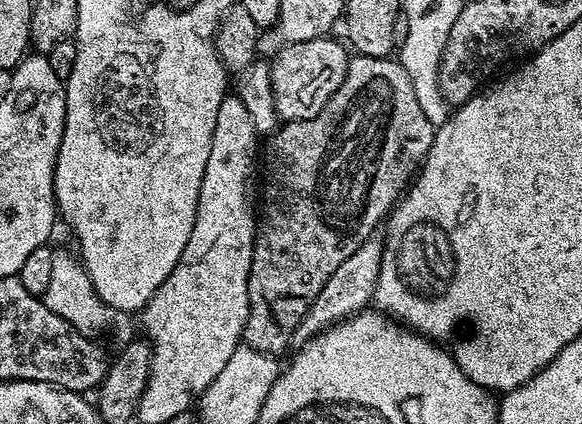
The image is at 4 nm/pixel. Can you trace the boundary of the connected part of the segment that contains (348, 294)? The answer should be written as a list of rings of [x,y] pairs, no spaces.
[[[373,234],[330,274],[330,279],[326,281],[326,286],[318,290],[318,298],[310,306],[310,310],[302,318],[302,322],[296,327],[296,333],[292,335],[292,344],[303,346],[323,332],[325,328],[331,328],[333,324],[338,324],[342,320],[347,320],[349,316],[355,315],[365,307],[364,304],[373,299],[376,292],[376,282],[378,280],[378,270],[382,270],[382,254],[384,253],[384,237],[380,234]]]

